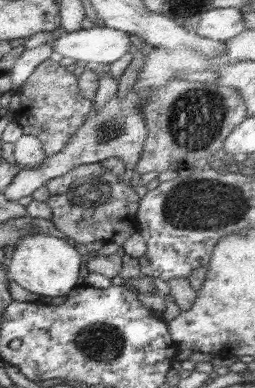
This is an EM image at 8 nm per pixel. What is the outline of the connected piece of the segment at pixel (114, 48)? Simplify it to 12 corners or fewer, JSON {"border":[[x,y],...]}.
{"border":[[94,26],[25,39],[64,61],[111,65],[134,51],[128,34]]}

